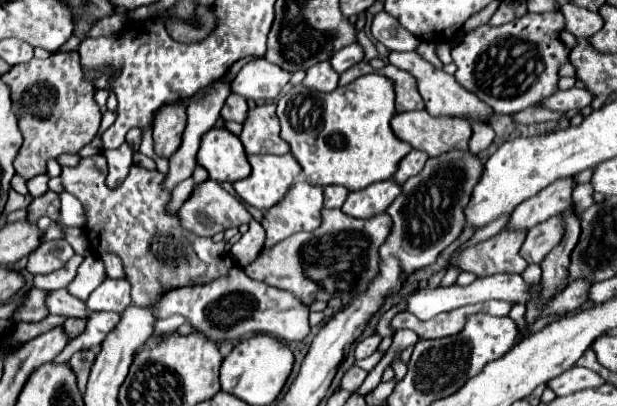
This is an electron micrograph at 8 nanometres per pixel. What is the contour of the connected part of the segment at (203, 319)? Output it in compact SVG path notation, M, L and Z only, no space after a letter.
M233 266L225 276L219 276L209 284L171 290L161 300L157 314L159 318L181 314L197 332L219 344L225 340L241 340L253 334L269 334L279 340L299 342L309 334L309 308L295 300L295 296L289 292L249 278L243 274L241 266Z

